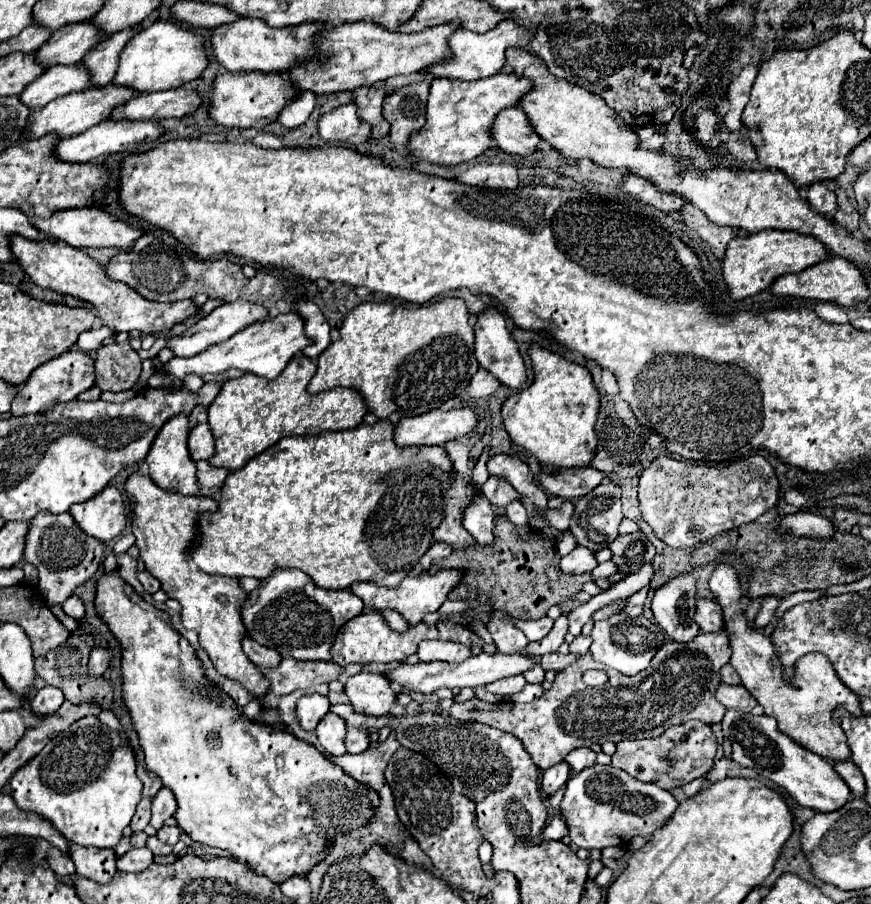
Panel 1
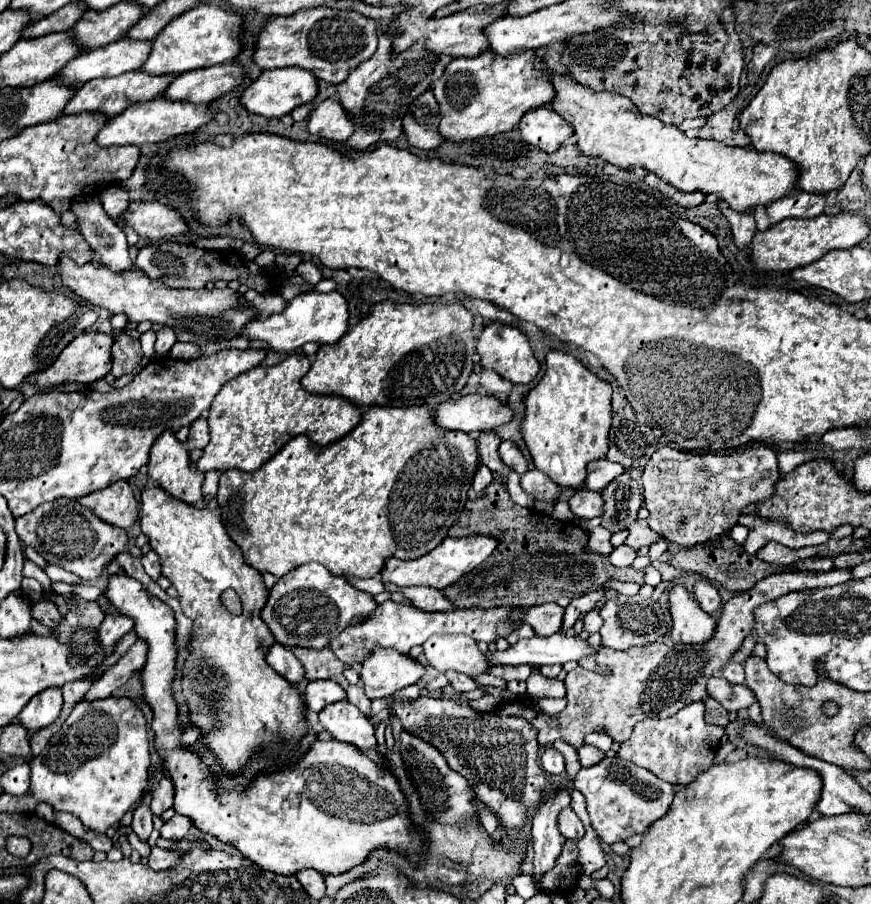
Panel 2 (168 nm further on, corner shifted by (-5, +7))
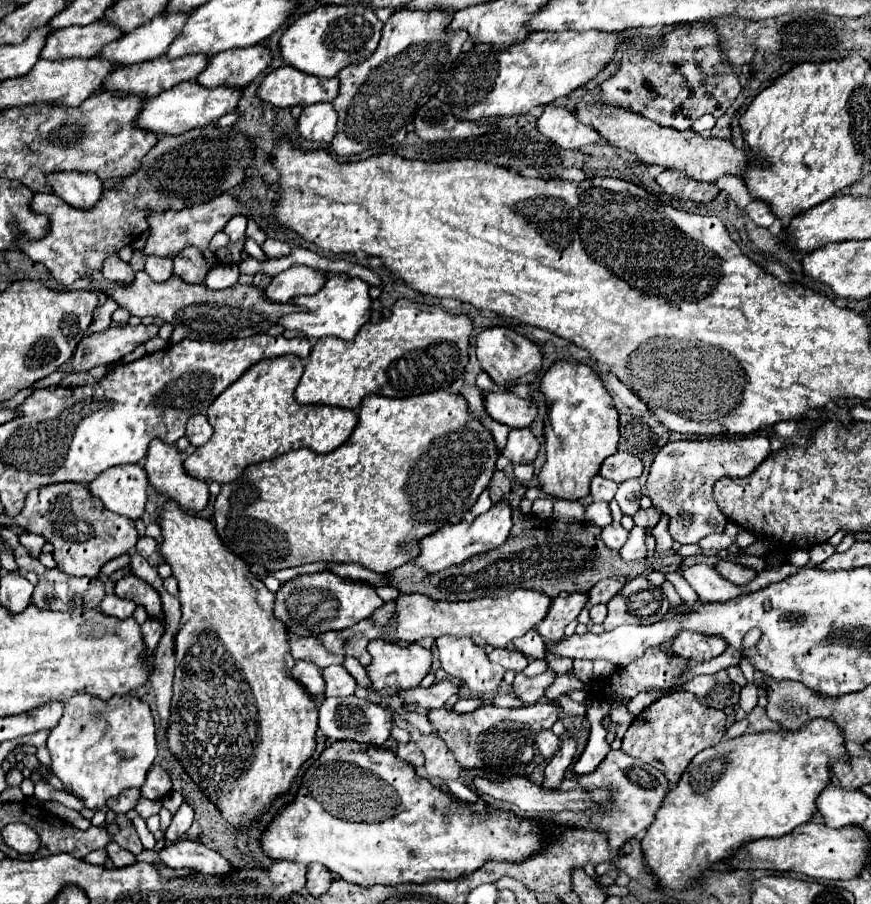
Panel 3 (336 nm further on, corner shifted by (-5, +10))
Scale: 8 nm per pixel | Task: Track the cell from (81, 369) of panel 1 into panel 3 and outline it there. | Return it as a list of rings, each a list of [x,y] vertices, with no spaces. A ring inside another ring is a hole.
[[[125,324],[111,326],[99,334],[89,334],[79,342],[71,358],[71,368],[77,372],[87,372],[99,364],[113,364],[131,350],[135,350],[139,344],[145,344],[147,340],[155,338],[157,332],[159,326],[155,324],[149,326]]]

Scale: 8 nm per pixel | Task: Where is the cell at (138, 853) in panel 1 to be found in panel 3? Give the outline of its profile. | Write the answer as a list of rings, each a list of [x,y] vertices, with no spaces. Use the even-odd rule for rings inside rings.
[[[195,840],[173,842],[171,846],[165,846],[157,858],[169,868],[195,868],[211,876],[225,876],[233,872],[233,866],[221,854]]]

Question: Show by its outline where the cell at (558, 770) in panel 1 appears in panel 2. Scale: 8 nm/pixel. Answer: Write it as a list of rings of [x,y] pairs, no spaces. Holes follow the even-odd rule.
[[[549,747],[549,749],[545,749],[541,753],[541,765],[551,775],[561,775],[565,771],[565,759],[563,759],[563,755],[559,751],[555,751],[553,747]]]

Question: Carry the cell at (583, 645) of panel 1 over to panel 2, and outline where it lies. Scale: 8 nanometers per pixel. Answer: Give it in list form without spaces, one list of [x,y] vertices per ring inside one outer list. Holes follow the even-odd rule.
[[[589,611],[589,613],[583,617],[583,623],[585,623],[583,631],[591,635],[591,633],[597,633],[597,631],[601,629],[601,625],[603,625],[603,619],[599,617],[599,611]]]

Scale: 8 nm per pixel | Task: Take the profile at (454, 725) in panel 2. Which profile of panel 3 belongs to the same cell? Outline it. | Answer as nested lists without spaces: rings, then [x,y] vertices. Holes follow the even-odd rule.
[[[537,702],[521,708],[501,708],[495,704],[477,708],[471,714],[455,714],[453,710],[439,708],[427,714],[437,734],[445,740],[453,756],[463,768],[487,770],[493,778],[513,774],[519,766],[533,760],[533,736],[541,728],[551,728],[559,720],[561,706],[557,702]],[[491,768],[491,770],[489,770]]]

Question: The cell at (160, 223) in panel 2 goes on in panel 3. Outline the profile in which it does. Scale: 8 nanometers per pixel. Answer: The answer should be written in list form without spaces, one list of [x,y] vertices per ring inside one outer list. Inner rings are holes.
[[[221,194],[219,198],[205,202],[205,204],[197,204],[185,210],[167,210],[167,212],[153,212],[149,216],[149,240],[145,244],[145,248],[141,250],[145,256],[175,256],[177,252],[181,252],[185,246],[197,246],[201,252],[205,252],[209,248],[211,238],[223,230],[223,226],[229,222],[231,216],[251,216],[249,208],[245,208],[235,196],[231,194]]]

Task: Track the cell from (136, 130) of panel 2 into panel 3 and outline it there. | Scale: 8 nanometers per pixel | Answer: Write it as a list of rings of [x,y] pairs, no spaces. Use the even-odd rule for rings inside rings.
[[[181,82],[181,84],[173,86],[171,90],[157,94],[155,98],[147,98],[145,106],[137,118],[137,124],[139,124],[139,128],[151,130],[155,134],[183,134],[191,128],[199,128],[199,126],[217,122],[227,112],[233,112],[241,98],[241,90],[243,88],[233,88],[233,86],[207,88],[207,86],[201,86],[199,82]]]

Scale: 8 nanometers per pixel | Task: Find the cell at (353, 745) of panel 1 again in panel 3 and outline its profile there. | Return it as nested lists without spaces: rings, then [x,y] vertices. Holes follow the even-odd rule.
[[[441,680],[435,682],[431,688],[411,688],[401,690],[399,696],[405,698],[407,706],[423,706],[423,708],[443,708],[445,702],[461,690],[461,684],[455,684],[453,680]]]

